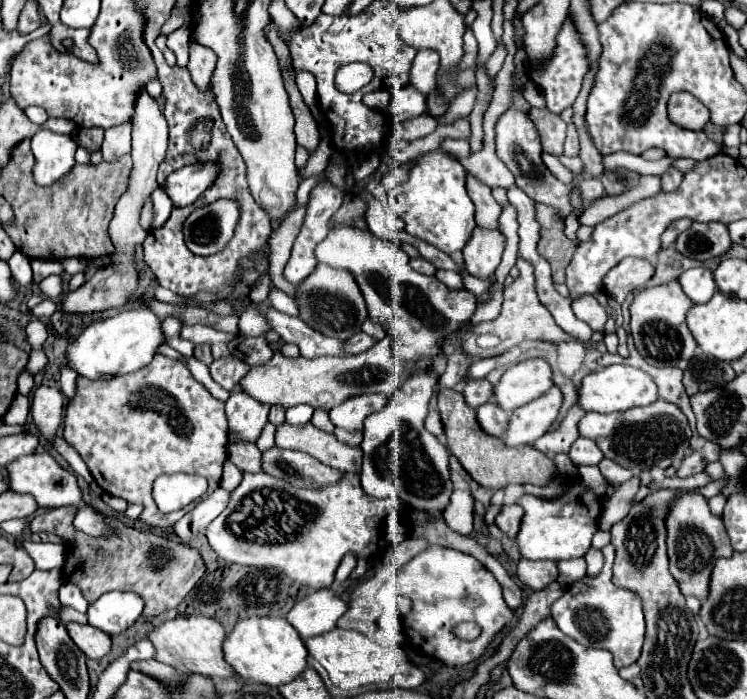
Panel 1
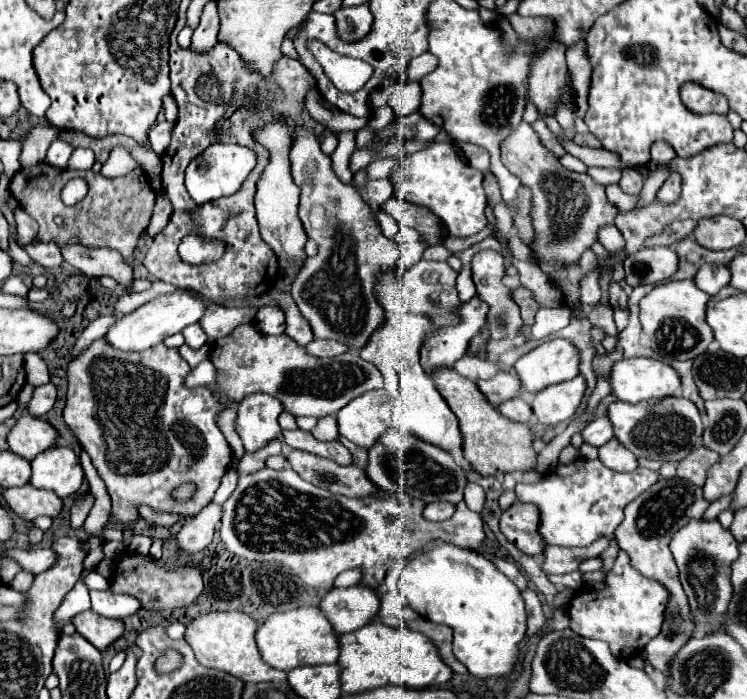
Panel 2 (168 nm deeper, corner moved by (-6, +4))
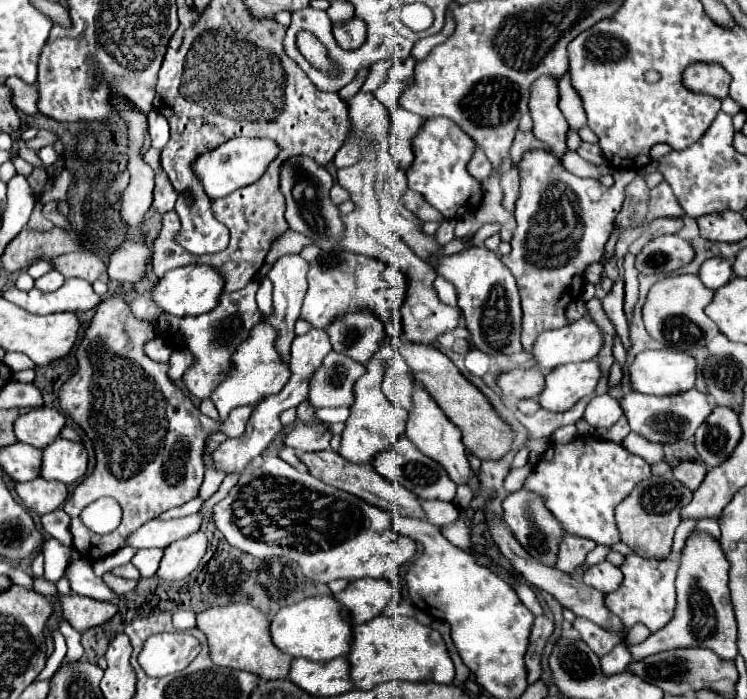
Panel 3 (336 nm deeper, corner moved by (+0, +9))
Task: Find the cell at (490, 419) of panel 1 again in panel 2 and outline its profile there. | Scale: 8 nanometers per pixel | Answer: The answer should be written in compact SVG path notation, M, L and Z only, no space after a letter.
M516 397L516 399L502 403L500 413L506 415L508 419L512 419L512 421L518 421L518 423L530 423L534 419L532 407L522 397Z

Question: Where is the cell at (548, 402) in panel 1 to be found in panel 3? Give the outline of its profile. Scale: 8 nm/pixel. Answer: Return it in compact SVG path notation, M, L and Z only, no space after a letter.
M596 360L558 366L558 370L552 370L546 376L546 386L536 400L540 408L548 412L566 412L580 398L594 394L598 380L600 380L600 368Z

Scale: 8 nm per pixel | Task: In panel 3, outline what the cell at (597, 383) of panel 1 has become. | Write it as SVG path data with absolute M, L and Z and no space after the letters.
M644 350L628 368L632 390L666 396L694 388L696 362L676 350Z

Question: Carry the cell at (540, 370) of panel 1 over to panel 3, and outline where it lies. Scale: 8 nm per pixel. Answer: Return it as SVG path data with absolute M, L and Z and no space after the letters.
M580 318L564 328L542 332L532 348L532 360L540 370L554 370L570 362L592 360L602 346L598 326L590 318Z

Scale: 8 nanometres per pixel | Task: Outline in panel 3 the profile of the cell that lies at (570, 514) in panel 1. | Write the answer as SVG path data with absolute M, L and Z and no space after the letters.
M578 436L570 444L552 444L524 480L524 488L544 500L546 508L562 524L566 534L610 546L620 540L614 522L614 508L638 482L650 476L650 464L644 458L626 452L618 444L594 436Z

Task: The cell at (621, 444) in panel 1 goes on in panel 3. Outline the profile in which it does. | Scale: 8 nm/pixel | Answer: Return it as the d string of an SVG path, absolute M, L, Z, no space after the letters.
M694 388L686 390L682 394L666 396L666 398L646 396L646 394L638 394L638 392L628 392L620 400L620 408L622 408L624 416L628 418L630 428L636 434L644 436L650 442L658 442L658 444L670 444L670 442L680 442L680 440L692 438L694 432L698 430L698 426L712 412L712 404L710 404L708 396L698 392L698 390L694 390Z

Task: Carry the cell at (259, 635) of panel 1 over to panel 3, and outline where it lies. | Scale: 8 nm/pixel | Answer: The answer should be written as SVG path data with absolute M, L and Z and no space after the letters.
M312 596L296 604L280 608L270 622L270 638L274 646L290 656L302 656L312 662L328 662L346 656L352 640L352 624L346 610L332 596Z

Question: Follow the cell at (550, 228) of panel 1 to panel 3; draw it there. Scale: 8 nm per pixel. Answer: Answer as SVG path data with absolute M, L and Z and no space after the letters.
M512 166L510 170L506 170L504 176L502 176L502 180L500 180L500 184L502 184L502 192L504 192L502 206L504 206L508 212L512 212L512 208L514 208L514 200L516 200L516 196L518 196L518 186L520 186L518 168Z

